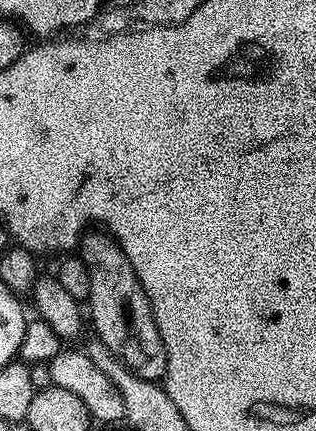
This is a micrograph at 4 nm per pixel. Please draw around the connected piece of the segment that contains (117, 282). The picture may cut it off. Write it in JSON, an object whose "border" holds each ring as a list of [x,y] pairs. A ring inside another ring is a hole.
{"border":[[[91,231],[82,238],[81,256],[94,278],[89,298],[89,321],[95,324],[94,336],[107,344],[133,375],[154,382],[166,378],[169,370],[165,343],[157,331],[157,319],[153,315],[149,295],[145,295],[145,287],[141,287],[141,279],[137,279],[137,271],[133,271],[125,251],[121,251],[114,236],[103,231]]]}

